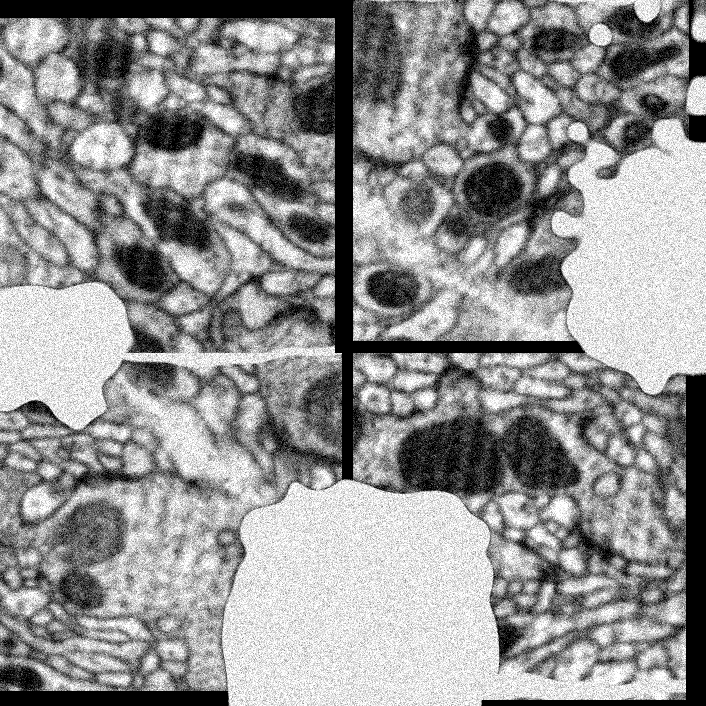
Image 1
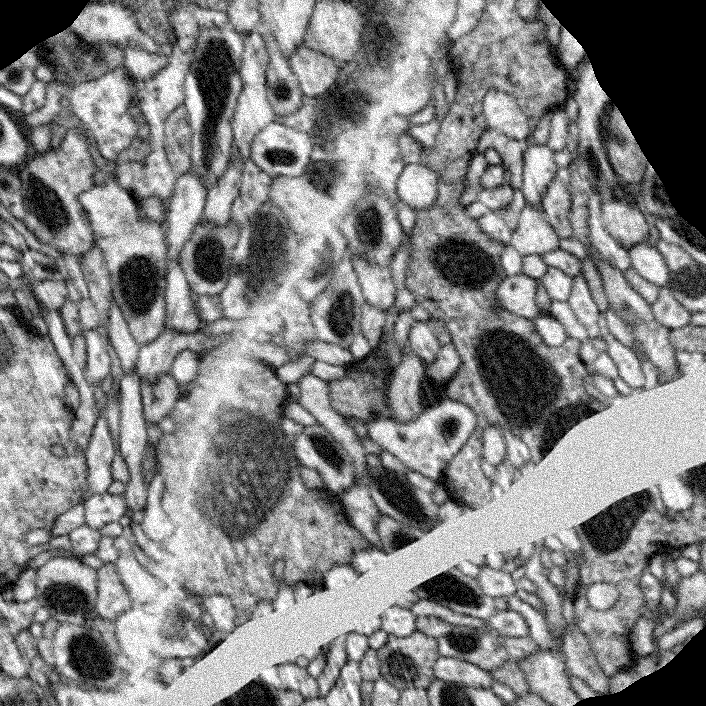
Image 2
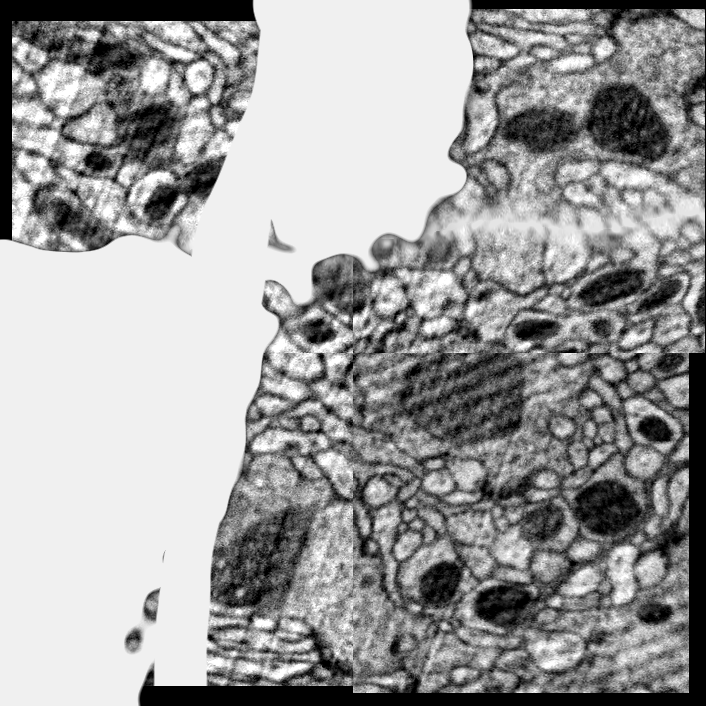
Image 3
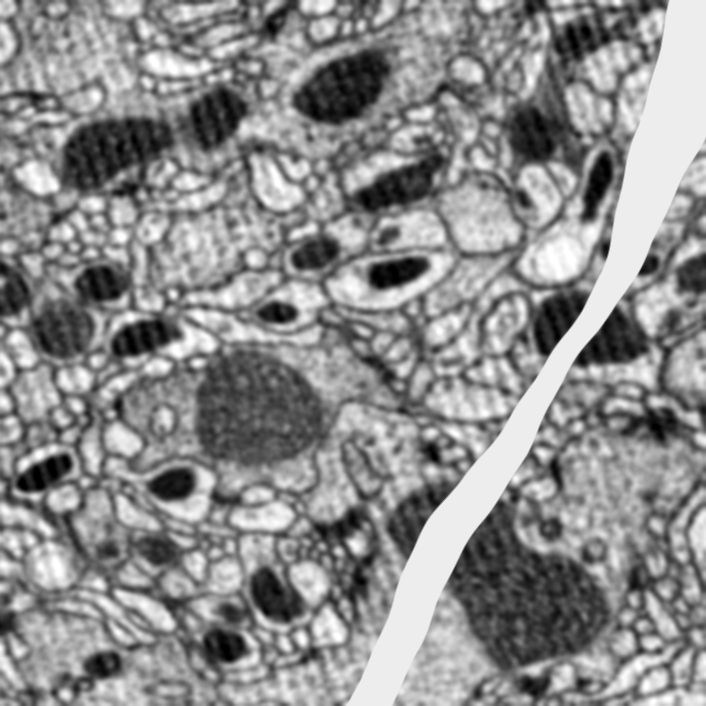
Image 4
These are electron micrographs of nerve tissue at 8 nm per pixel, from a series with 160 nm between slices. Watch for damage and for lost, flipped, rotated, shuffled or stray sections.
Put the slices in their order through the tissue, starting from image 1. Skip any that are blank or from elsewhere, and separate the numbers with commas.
1, 2, 3, 4

